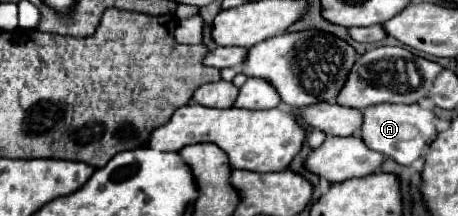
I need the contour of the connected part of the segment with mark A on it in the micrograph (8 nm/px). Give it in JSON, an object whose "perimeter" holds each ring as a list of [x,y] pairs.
{"perimeter":[[[377,104],[363,110],[359,136],[371,150],[377,150],[385,158],[393,158],[395,162],[409,166],[421,158],[421,150],[437,134],[435,126],[431,124],[433,118],[435,114],[421,108],[419,104]]]}

